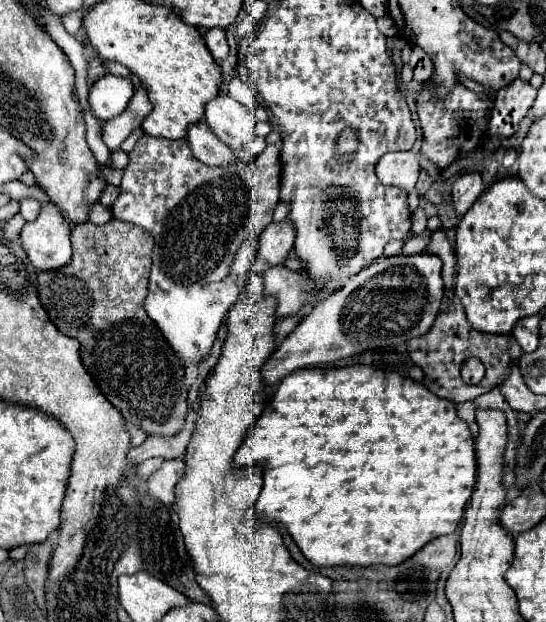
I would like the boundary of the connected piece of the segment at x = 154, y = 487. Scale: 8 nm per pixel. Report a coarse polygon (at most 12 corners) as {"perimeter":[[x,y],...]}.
{"perimeter":[[181,458],[165,460],[147,480],[149,496],[175,506],[175,486],[185,472]]}

